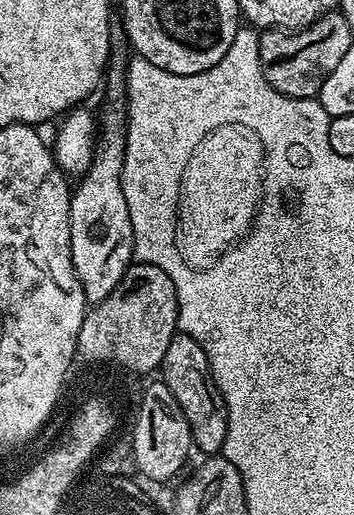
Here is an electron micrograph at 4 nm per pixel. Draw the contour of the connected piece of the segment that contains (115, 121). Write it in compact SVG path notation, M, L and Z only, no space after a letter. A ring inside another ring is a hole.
M113 53L106 67L106 81L103 83L104 107L98 110L98 133L96 149L92 151L90 168L75 183L70 200L70 252L72 263L76 269L78 280L82 284L85 303L95 304L111 296L114 288L122 280L123 274L134 262L132 245L134 244L134 228L130 224L130 208L126 208L126 196L122 196L122 168L126 156L126 140L128 139L128 100L124 85L126 69L125 55Z

